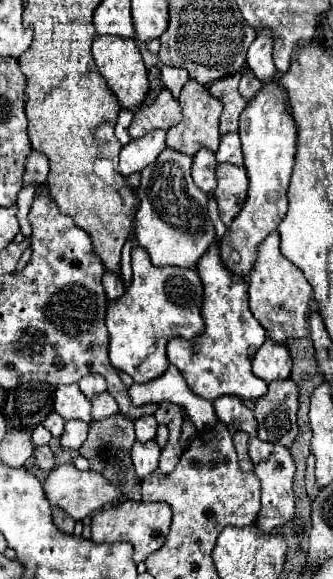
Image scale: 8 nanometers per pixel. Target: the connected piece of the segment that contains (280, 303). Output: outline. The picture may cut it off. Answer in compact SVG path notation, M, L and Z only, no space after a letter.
M271 232L257 250L257 264L249 276L249 308L255 320L265 328L267 338L277 344L287 344L291 340L307 338L309 324L307 314L313 298L313 288L307 284L303 272L295 268L279 252L279 234Z

